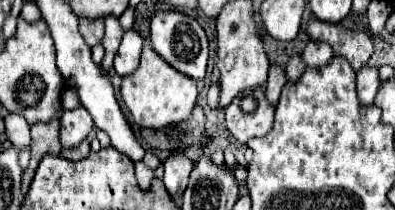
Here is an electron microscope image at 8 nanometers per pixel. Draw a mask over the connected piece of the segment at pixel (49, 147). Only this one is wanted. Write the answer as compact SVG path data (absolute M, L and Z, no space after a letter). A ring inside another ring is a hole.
M51 118L51 122L39 122L31 126L31 160L29 166L23 170L23 184L21 190L27 194L33 174L45 154L59 154L59 118Z

